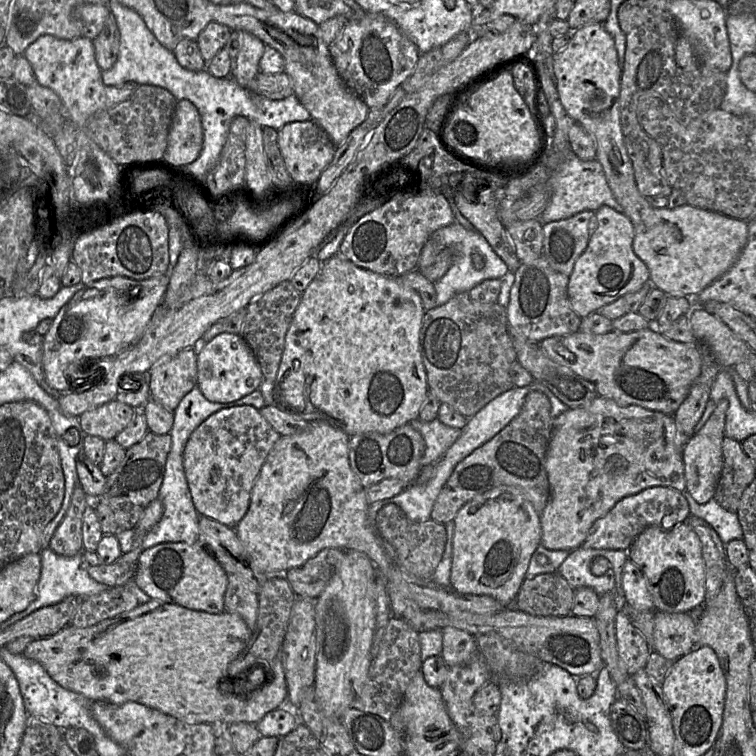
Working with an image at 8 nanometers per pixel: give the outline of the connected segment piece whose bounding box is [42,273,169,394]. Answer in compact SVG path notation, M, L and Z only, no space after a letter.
M169 273L154 276L145 280L134 280L123 276L103 278L81 288L74 296L59 310L52 321L52 325L43 338L42 364L45 379L49 386L60 393L79 394L93 387L93 383L104 376L101 370L92 372L89 376L73 377L67 373L72 364L79 364L82 360L111 359L130 348L144 333L154 312L162 303L169 284Z

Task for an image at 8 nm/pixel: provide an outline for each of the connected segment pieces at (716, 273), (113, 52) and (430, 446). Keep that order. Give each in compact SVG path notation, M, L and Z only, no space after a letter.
M592 23L572 31L567 46L553 55L556 89L567 114L581 124L596 144L596 159L602 165L607 183L622 207L622 212L634 226L632 248L646 264L650 283L667 296L695 297L713 281L725 274L738 259L748 240L748 223L716 211L685 204L675 209L655 208L640 194L634 177L632 161L628 155L620 125L619 96L621 69L615 42L602 23Z
M110 13L99 35L93 40L96 62L101 71L109 70L118 59L120 33Z
M417 418L409 423L420 432L425 442L421 468L438 462L461 435L460 429L447 426L438 418L429 422Z

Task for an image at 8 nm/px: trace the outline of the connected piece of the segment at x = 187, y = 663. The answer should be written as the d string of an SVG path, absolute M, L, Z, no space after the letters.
M151 599L151 600L150 600L150 601L148 601L148 602L146 602L146 603L143 603L143 604L139 604L139 605L138 605L138 606L137 606L137 607L135 607L135 608L134 608L134 609L132 609L132 610L130 610L130 611L127 611L127 612L123 612L123 613L120 613L120 614L119 614L119 615L117 615L117 616L115 616L115 617L113 617L113 618L109 618L109 619L106 619L106 620L103 620L103 621L101 621L101 622L99 622L99 623L97 623L97 624L96 624L96 625L93 625L93 626L90 626L90 627L86 627L86 628L78 628L78 627L75 627L75 626L73 626L73 625L71 625L71 624L69 624L69 625L67 625L67 626L65 626L65 627L64 627L64 628L63 628L63 629L62 629L62 630L60 630L60 631L59 631L59 632L57 632L57 633L56 633L56 634L54 634L54 635L52 635L52 636L49 636L49 637L45 637L45 638L35 638L35 639L33 639L33 640L32 640L32 641L31 641L31 642L30 642L30 643L29 643L29 644L28 644L28 645L27 645L27 647L26 647L26 648L25 648L25 650L24 650L24 651L23 651L23 653L22 653L22 654L23 654L23 655L24 655L24 656L26 656L26 657L27 657L27 658L30 658L30 659L33 659L33 660L36 660L36 661L38 661L38 662L39 662L39 663L41 663L41 664L42 664L42 665L43 665L43 667L44 667L44 668L45 668L45 670L46 670L46 671L47 671L47 672L48 672L48 674L49 674L49 675L50 675L50 676L51 676L51 677L52 677L52 678L53 678L53 679L54 679L54 680L55 680L55 681L56 681L56 682L57 682L57 683L59 683L59 684L60 684L60 685L61 685L61 686L63 686L63 687L64 687L64 688L66 688L66 689L69 689L69 690L72 690L72 691L75 691L75 692L78 692L78 693L81 693L81 694L83 694L83 695L84 695L84 696L86 696L86 697L87 697L87 698L88 698L88 699L90 699L90 700L92 700L92 701L107 701L107 702L110 702L110 703L113 703L113 704L123 704L123 703L125 703L125 702L129 702L129 701L133 701L133 702L137 702L137 703L140 703L140 704L143 704L143 705L145 705L145 706L147 706L147 707L150 707L150 708L153 708L153 709L156 709L156 710L159 710L159 711L161 711L161 712L163 712L163 713L165 713L165 714L167 714L167 715L170 715L170 716L173 716L173 717L175 717L175 718L178 718L178 719L180 719L180 720L182 720L182 721L184 721L184 722L186 722L186 723L189 723L189 724L198 724L198 723L209 723L209 724L211 724L211 725L221 725L221 726L224 726L224 725L227 725L227 724L230 724L230 723L235 723L235 722L248 722L248 723L253 723L253 724L257 724L257 723L258 723L258 722L259 722L259 721L260 721L260 720L261 720L261 719L262 719L262 718L263 718L263 717L264 717L264 716L265 716L265 715L266 715L266 714L267 714L267 713L268 713L268 712L270 712L270 711L272 711L272 710L274 710L274 709L277 709L277 708L279 708L279 707L283 707L283 706L284 706L284 704L285 704L285 703L286 703L286 701L287 701L287 684L286 684L286 678L285 678L285 673L284 673L284 668L283 668L283 665L282 665L282 661L281 661L281 658L280 658L280 655L279 655L279 656L277 656L277 657L275 657L275 658L274 658L274 659L273 659L273 660L271 660L271 661L270 661L270 663L269 663L269 664L270 664L270 667L271 667L271 673L270 673L270 676L269 676L269 678L268 678L268 679L267 679L267 680L265 680L265 679L264 679L264 680L263 680L263 681L262 681L262 683L261 683L261 685L260 685L260 687L259 687L259 689L256 689L256 690L254 690L254 691L252 691L252 692L247 692L247 691L246 691L246 688L247 688L247 687L248 687L248 686L249 686L249 685L254 685L254 684L256 684L256 682L257 682L257 680L255 680L255 683L252 683L252 682L250 682L250 683L248 683L248 679L247 679L247 678L246 678L246 675L242 675L242 676L239 676L239 677L238 677L238 678L240 678L240 679L236 679L236 678L235 678L235 679L234 679L234 680L235 680L235 685L234 685L234 683L233 683L233 682L232 682L232 683L231 683L231 685L229 685L229 686L228 686L228 691L229 691L229 692L230 692L230 693L232 693L232 692L233 692L233 691L235 691L235 692L236 692L236 694L224 694L224 693L222 693L222 692L221 692L221 691L220 691L220 689L219 689L219 686L218 686L218 682L219 682L219 680L220 680L220 679L221 679L221 678L223 678L223 677L225 677L225 678L226 678L226 679L225 679L225 681L227 681L227 680L231 680L231 678L230 678L230 676L229 676L229 674L228 674L228 673L227 673L227 667L228 667L228 665L229 665L229 663L230 663L230 662L231 662L231 661L233 661L233 660L234 660L234 659L235 659L235 658L237 658L237 657L238 657L238 656L239 656L239 655L240 655L240 654L241 654L241 653L242 653L242 652L243 652L243 651L244 651L244 650L245 650L245 649L246 649L246 648L247 648L247 647L248 647L248 644L249 644L249 641L250 641L250 638L251 638L251 636L252 636L252 630L250 630L250 629L249 629L249 627L248 627L248 626L247 626L247 624L246 624L246 623L245 623L245 621L244 621L244 620L243 620L243 619L242 619L242 617L241 617L241 616L240 616L240 615L238 615L238 614L236 614L236 613L231 613L231 612L227 612L227 611L223 611L223 612L221 612L221 613L218 613L218 614L212 614L212 613L208 613L208 612L205 612L205 611L198 611L198 610L193 610L193 609L188 609L188 608L186 608L186 607L183 607L183 606L181 606L181 605L178 605L178 604L173 604L173 603L166 603L166 602L162 602L162 601L159 601L159 600L156 600L156 599Z

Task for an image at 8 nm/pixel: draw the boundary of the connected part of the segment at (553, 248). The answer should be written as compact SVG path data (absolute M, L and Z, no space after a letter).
M591 210L543 225L542 256L554 270L569 277L595 229L595 212Z

